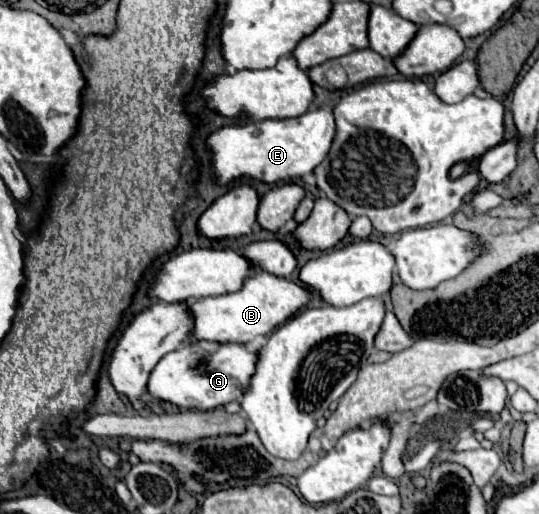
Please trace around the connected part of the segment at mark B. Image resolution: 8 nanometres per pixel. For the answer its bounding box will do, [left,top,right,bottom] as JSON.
[190,270,312,342]

